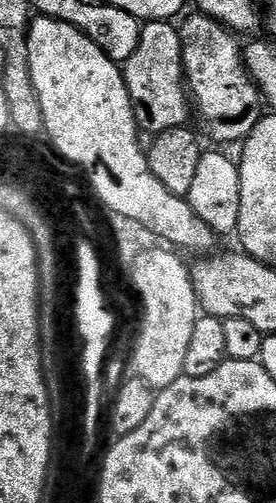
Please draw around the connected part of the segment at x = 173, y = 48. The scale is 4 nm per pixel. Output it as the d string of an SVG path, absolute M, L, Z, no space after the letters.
M164 20L142 23L139 46L135 54L125 61L123 75L138 129L156 134L186 127L188 120L185 119L191 116L191 97L187 91L181 57L181 34L172 23Z

